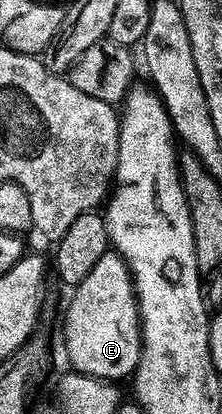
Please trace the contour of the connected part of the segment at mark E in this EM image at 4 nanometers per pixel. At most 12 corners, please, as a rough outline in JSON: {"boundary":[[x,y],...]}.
{"boundary":[[107,249],[62,323],[69,366],[133,376],[142,319],[130,264]]}

